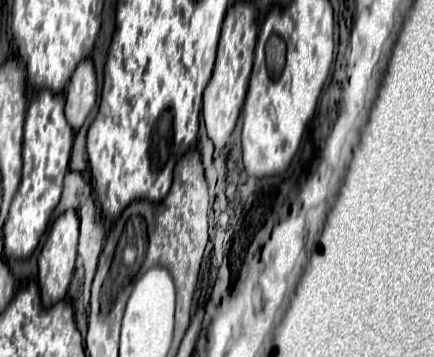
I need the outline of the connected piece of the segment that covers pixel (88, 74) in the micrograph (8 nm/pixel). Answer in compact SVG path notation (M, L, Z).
M83 60L77 66L65 90L65 98L67 98L65 104L67 122L71 122L71 126L77 132L97 102L97 80L95 80L95 70L91 60Z

